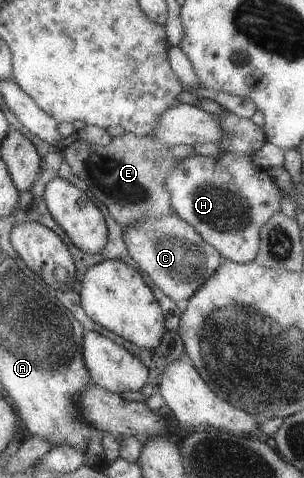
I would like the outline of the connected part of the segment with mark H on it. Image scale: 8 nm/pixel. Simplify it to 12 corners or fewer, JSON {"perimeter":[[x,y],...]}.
{"perimeter":[[224,109],[215,159],[165,176],[173,212],[223,259],[251,263],[285,194],[249,157],[266,142]]}

